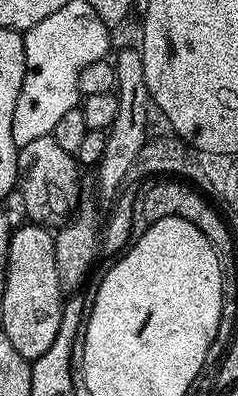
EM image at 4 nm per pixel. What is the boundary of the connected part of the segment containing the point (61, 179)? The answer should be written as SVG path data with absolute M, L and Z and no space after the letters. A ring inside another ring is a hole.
M51 135L26 142L26 146L18 149L18 192L24 195L24 212L28 215L25 217L49 230L67 224L82 199L80 171L82 168L75 155L62 150Z

